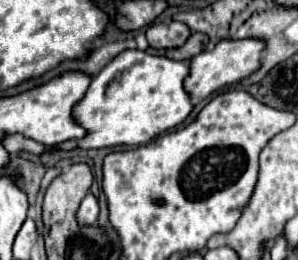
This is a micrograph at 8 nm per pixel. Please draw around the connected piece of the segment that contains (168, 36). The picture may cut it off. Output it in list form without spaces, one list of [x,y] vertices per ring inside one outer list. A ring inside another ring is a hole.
[[[168,22],[168,24],[152,24],[146,30],[146,38],[150,48],[178,48],[190,36],[190,28],[182,22]]]

